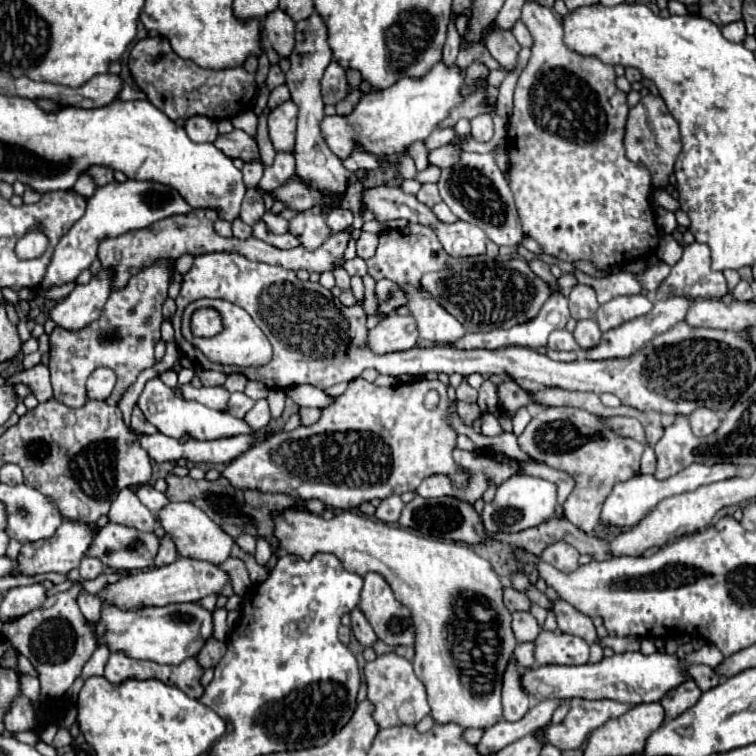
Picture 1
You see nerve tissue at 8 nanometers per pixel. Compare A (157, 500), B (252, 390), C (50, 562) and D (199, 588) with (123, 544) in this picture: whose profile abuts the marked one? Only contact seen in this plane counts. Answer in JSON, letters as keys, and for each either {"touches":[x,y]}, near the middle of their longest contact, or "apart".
{"A":"apart","B":"apart","C":{"touches":[89,546]},"D":{"touches":[138,569]}}

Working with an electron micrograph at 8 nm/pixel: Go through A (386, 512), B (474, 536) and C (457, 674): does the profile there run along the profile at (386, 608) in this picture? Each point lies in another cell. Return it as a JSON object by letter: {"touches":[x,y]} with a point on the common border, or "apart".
{"A":"apart","B":"apart","C":{"touches":[398,600]}}

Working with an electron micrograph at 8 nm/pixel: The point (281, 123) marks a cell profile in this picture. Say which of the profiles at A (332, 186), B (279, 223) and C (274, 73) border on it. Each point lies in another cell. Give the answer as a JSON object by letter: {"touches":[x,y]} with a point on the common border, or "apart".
{"A":{"touches":[296,124]},"B":"apart","C":"apart"}

